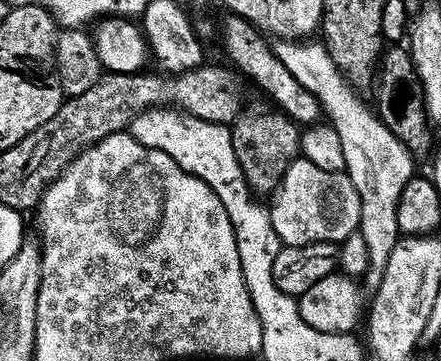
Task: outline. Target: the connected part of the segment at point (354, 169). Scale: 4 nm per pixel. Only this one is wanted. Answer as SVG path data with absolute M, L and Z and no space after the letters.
M278 39L272 50L279 60L283 62L285 68L293 74L293 77L308 92L313 93L321 104L322 113L334 123L335 131L339 134L341 148L345 152L347 161L345 172L353 180L357 192L361 196L361 220L359 221L358 233L365 236L365 244L369 244L369 268L365 275L366 289L373 292L381 284L381 276L385 272L385 264L389 264L389 252L399 243L401 237L399 225L397 224L397 204L401 200L401 188L409 184L411 178L416 177L416 159L412 157L405 144L401 142L385 126L374 109L369 107L360 99L358 91L348 82L346 75L343 75L333 60L328 55L328 50L324 43L315 40L291 41Z

